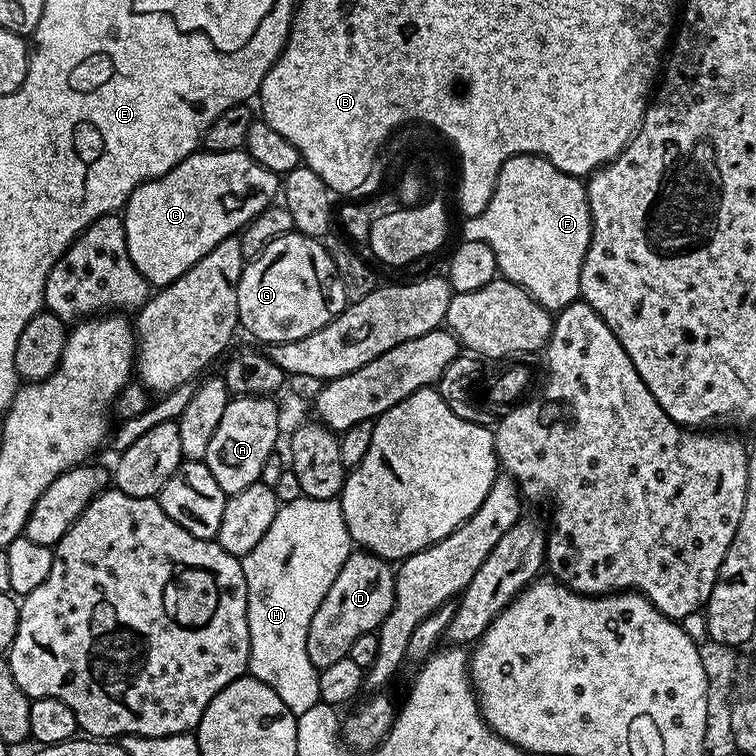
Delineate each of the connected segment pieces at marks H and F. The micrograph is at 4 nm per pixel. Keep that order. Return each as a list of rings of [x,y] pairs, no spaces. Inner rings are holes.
[[[301,495],[294,502],[281,504],[274,514],[274,522],[270,522],[270,530],[262,534],[262,542],[242,557],[250,630],[248,672],[258,682],[266,682],[266,686],[270,686],[270,690],[274,690],[274,694],[278,694],[278,698],[282,698],[294,713],[305,712],[310,710],[310,706],[321,703],[318,669],[310,662],[310,654],[306,654],[306,634],[314,610],[322,606],[322,598],[326,598],[328,593],[328,584],[324,582],[338,578],[338,570],[346,566],[346,558],[353,550],[339,499],[319,500]]]
[[[511,156],[496,179],[494,194],[482,214],[463,221],[463,239],[486,242],[494,250],[496,267],[505,280],[522,286],[543,308],[556,314],[560,309],[580,300],[582,262],[592,237],[592,219],[588,205],[588,190],[583,179],[558,170],[545,156]]]

